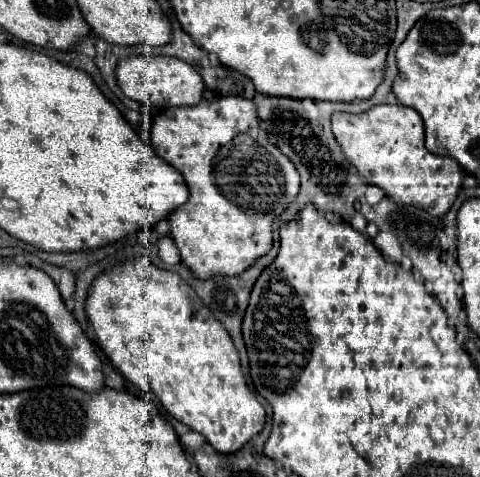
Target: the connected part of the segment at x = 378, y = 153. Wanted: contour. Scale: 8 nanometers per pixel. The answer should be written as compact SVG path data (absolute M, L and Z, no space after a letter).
M384 104L384 106L374 106L364 114L346 114L346 112L336 112L332 114L332 132L342 146L346 158L350 164L364 176L368 184L374 184L386 192L388 198L392 198L398 204L414 204L422 210L428 210L434 216L444 216L450 206L454 204L458 190L462 186L462 166L454 158L446 156L436 156L426 150L424 146L424 124L420 114L414 108L396 104Z

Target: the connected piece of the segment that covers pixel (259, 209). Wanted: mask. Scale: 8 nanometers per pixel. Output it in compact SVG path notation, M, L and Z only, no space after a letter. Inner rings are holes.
M240 96L202 100L200 106L160 112L153 118L150 128L141 127L149 129L156 154L180 170L190 188L190 200L168 216L172 238L180 250L182 262L200 280L218 274L238 276L254 266L258 258L272 248L274 218L278 218L300 192L300 176L294 162L268 140L268 132L260 128L254 104Z

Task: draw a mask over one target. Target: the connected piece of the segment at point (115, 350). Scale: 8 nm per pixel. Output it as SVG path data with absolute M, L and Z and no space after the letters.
M146 258L118 264L94 280L86 298L86 314L114 368L141 391L152 390L170 416L202 434L218 452L238 452L264 428L264 406L246 384L240 356L228 330L210 316L210 308L198 300L196 292L176 272L160 270Z

